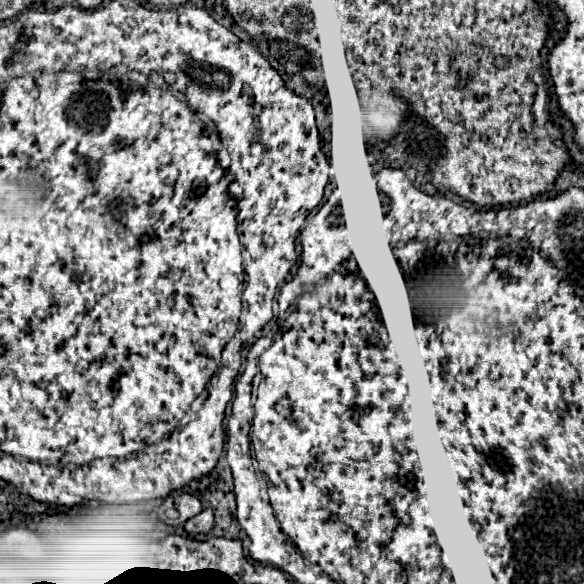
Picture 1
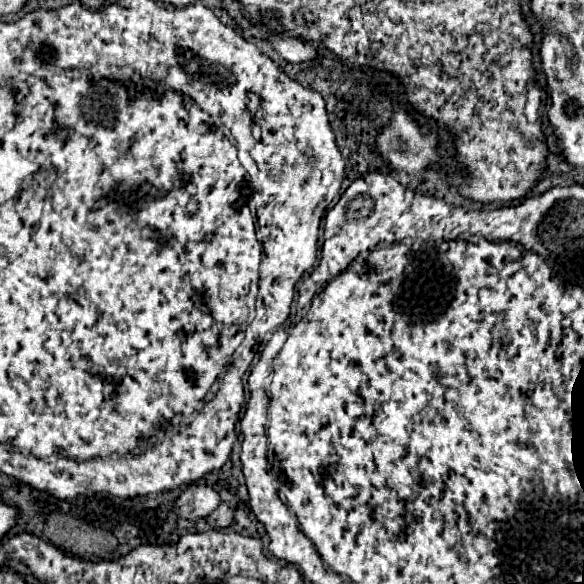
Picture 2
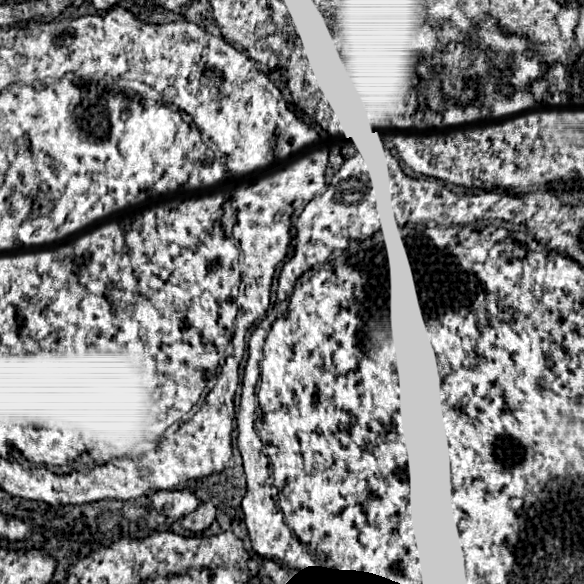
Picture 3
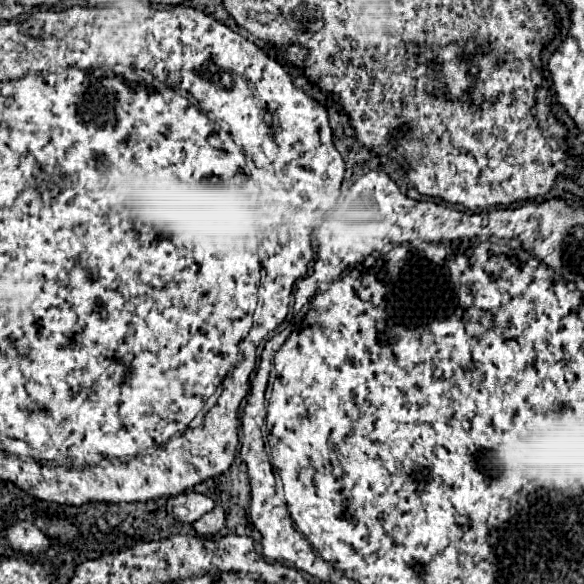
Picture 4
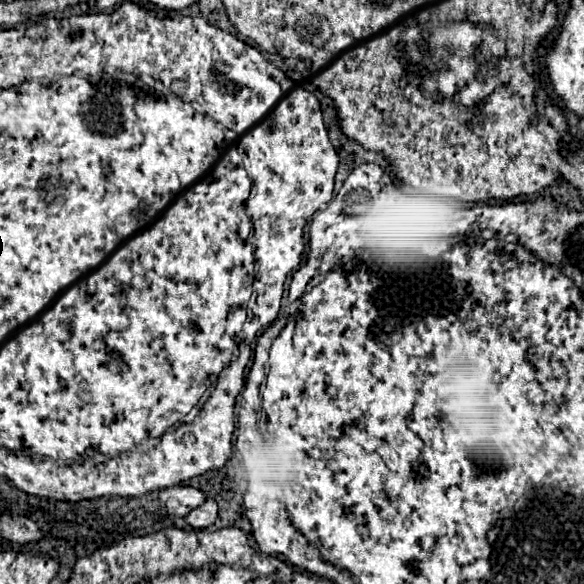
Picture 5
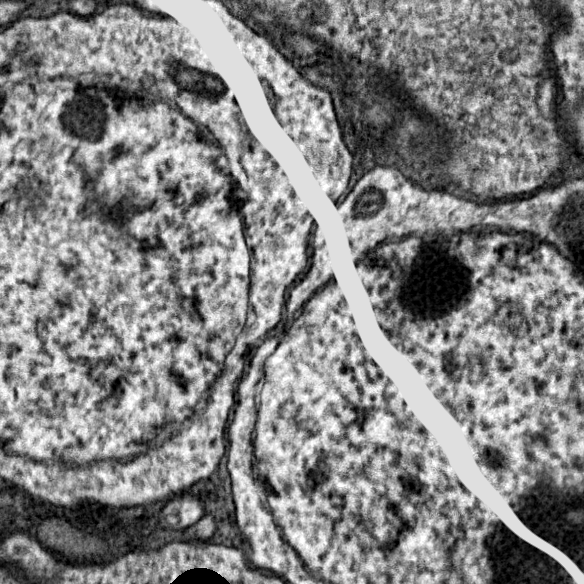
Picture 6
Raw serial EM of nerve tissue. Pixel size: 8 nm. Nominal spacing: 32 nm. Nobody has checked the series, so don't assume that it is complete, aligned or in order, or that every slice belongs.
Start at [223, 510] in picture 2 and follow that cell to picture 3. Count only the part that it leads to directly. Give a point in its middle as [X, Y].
[199, 521]

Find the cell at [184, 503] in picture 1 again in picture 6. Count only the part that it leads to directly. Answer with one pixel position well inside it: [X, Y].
[180, 513]

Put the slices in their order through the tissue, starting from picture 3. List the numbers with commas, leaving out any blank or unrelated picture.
3, 5, 4, 1, 6, 2

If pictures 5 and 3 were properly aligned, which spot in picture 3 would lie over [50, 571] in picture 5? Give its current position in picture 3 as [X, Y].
[42, 573]

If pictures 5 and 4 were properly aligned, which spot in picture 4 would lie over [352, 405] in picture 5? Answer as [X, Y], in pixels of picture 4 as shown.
[357, 412]

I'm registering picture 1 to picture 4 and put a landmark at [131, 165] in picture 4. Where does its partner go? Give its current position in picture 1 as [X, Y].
[117, 168]

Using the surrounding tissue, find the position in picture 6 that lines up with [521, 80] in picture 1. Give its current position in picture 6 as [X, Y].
[528, 73]

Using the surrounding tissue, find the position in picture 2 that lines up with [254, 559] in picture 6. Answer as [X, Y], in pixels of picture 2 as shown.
[269, 548]

